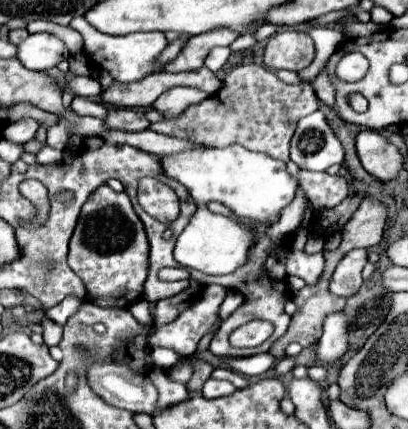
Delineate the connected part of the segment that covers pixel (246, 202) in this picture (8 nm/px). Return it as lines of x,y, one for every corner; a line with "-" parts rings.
228,145
224,149
202,149
182,151
178,155
160,157
162,171
186,187
196,207
206,207
216,201
226,205
238,219
250,219
256,223
276,223
282,209
296,195
296,181
286,173
286,163
272,159
262,153
244,149
242,145

